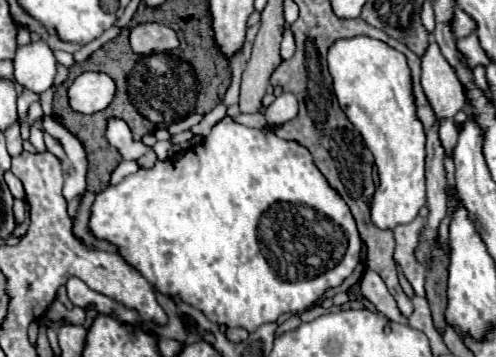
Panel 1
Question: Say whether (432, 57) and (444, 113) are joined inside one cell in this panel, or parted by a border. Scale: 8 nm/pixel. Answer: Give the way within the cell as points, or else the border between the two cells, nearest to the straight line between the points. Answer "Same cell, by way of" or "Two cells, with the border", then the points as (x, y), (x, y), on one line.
Same cell, by way of (434, 87)

